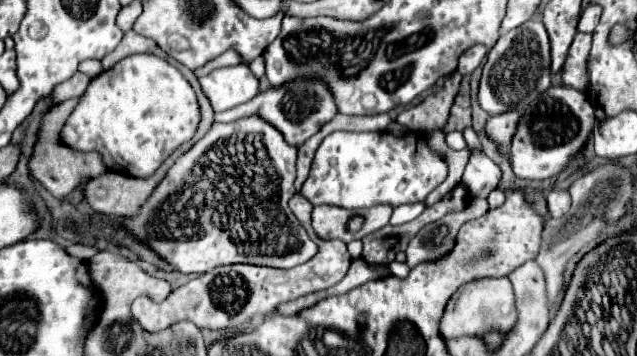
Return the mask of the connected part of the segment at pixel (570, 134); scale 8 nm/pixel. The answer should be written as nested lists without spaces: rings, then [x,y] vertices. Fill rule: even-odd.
[[[551,86],[545,90],[537,104],[529,106],[519,118],[517,130],[509,148],[509,162],[517,178],[543,180],[559,174],[567,162],[583,148],[593,132],[597,118],[587,94],[569,86]]]

